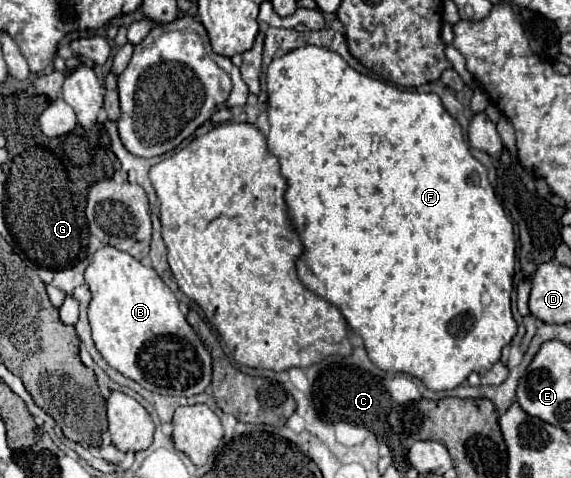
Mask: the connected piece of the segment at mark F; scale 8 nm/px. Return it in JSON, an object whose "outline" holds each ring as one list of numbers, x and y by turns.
{"outline":[[301,46,297,50,291,50,287,54,283,54,281,58,273,58,273,62,269,64,267,68,267,94,269,94,269,124,271,124,271,130,267,134,267,144,269,144,269,152,275,154,279,158,279,164,281,164,281,174,287,178,287,192,285,192,285,200,287,200,287,206,289,206,289,214,291,214,291,220,293,220,293,226,297,228,297,232,301,234,301,242,305,246,305,252,303,256,297,260,297,274,299,274,299,280,305,284,307,290,311,290,313,294,321,296,323,300,335,304,341,314,345,316,347,324,351,326,351,330,355,330,363,342,365,342,365,350,371,358,371,362,375,366,379,366,381,370,389,372,389,374,411,374,415,378,419,378,429,390,449,390,449,388,457,388,461,382,465,382,465,378,471,374,471,372,479,372,479,374,485,374,501,356,501,348,507,346,513,336,517,334,517,322,513,320,511,311,511,293,514,290,513,277,515,268,515,234,513,234,513,224,509,222,509,218,505,216,505,210,501,206,501,202,497,200,495,192,493,192,493,186,489,184,487,186,487,168,475,160,463,140,463,134,461,134,461,126,457,124,457,120,453,116,449,116,449,112,443,108,441,104,441,98,437,94,419,94,416,90,401,89,393,84,387,84,383,80,377,78,371,78,371,76,363,76,359,74,357,70,349,68,349,64,335,52,327,50,327,48,319,48,319,46]]}

